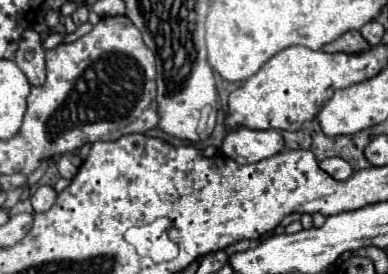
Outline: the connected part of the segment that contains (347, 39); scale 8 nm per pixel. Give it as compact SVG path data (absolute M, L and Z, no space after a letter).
M346 32L338 40L326 44L324 52L344 52L344 54L360 54L370 50L370 44L360 36L360 32Z

